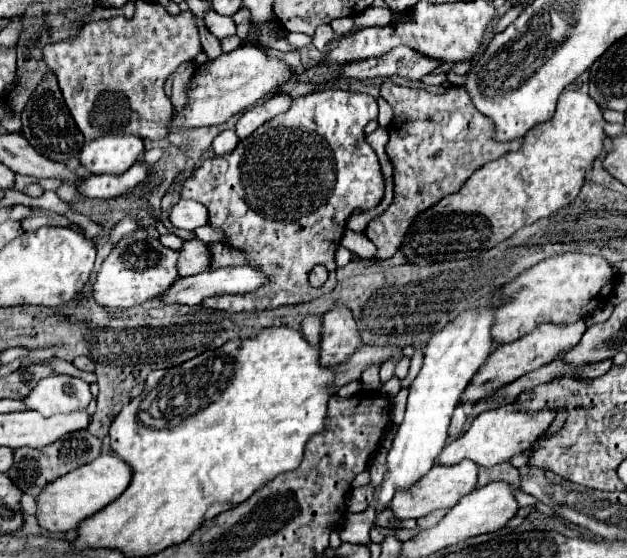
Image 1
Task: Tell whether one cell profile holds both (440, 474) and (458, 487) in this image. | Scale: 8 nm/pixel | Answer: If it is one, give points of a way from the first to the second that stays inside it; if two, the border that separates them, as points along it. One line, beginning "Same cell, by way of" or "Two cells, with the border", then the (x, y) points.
Same cell, by way of (448, 484)

